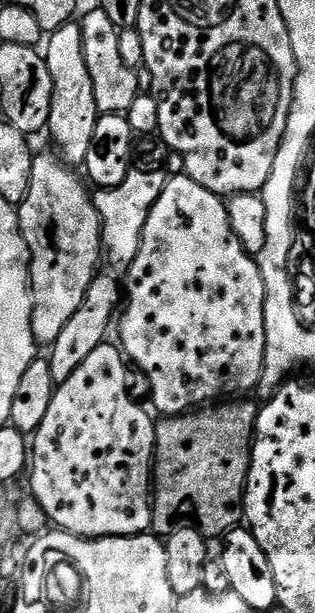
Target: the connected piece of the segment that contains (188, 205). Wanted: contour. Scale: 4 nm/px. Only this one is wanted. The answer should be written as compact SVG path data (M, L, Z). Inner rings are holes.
M180 175L181 177L170 176L163 187L163 195L159 195L159 199L155 203L155 207L151 207L151 215L147 215L147 227L143 227L143 239L139 251L135 255L135 259L129 264L127 272L124 274L125 283L123 279L123 311L125 307L125 314L120 314L119 325L121 321L121 341L119 340L120 348L123 350L124 356L135 366L139 372L145 376L145 381L149 384L149 393L153 396L152 408L158 409L161 415L184 415L190 411L196 410L198 407L204 406L206 403L216 402L218 399L228 398L230 395L245 395L248 389L256 390L261 384L261 376L265 370L265 320L263 319L263 307L265 306L265 288L263 287L263 275L261 274L261 266L251 256L246 249L239 243L239 239L235 235L235 231L231 231L231 223L229 222L229 207L222 198L218 197L216 193L207 191L207 187L203 187L199 183L195 183L195 179L191 179L187 175Z

